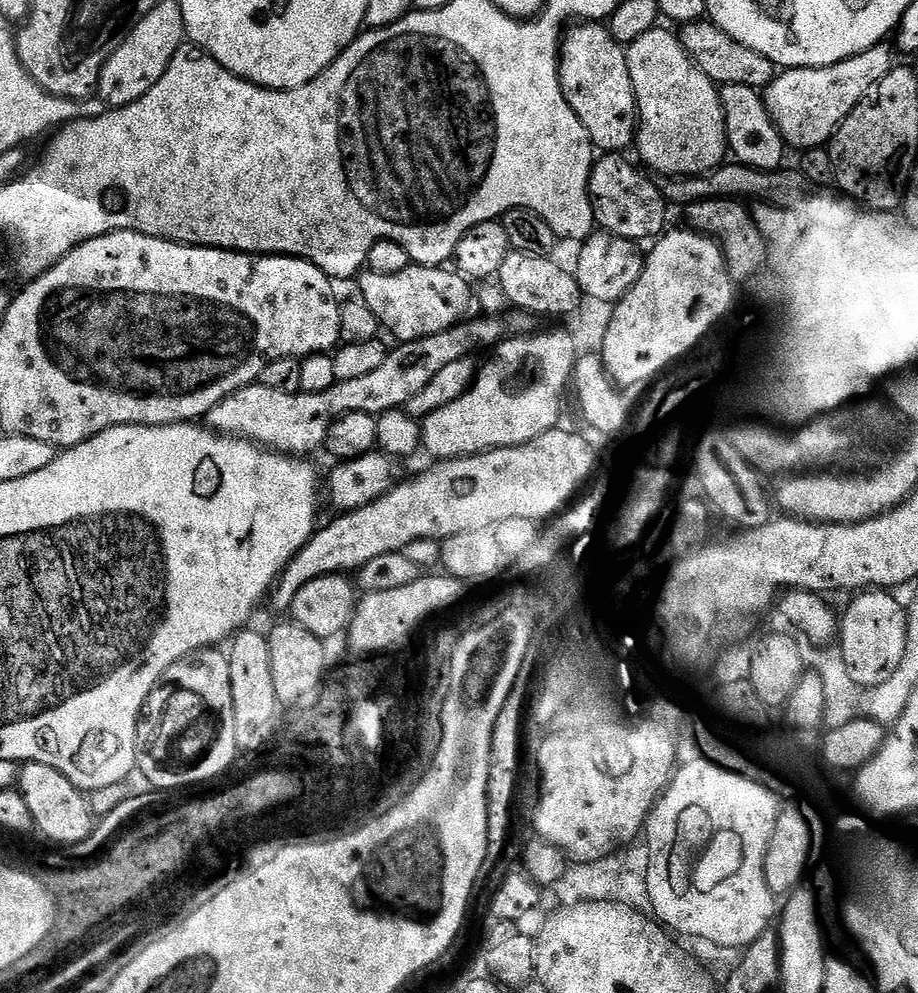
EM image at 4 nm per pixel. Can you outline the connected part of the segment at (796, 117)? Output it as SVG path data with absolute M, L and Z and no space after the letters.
M884 42L875 44L865 52L855 52L850 58L824 64L821 68L786 68L773 75L762 95L766 110L785 145L792 147L793 144L799 150L821 147L856 101L893 67L893 49L886 45Z

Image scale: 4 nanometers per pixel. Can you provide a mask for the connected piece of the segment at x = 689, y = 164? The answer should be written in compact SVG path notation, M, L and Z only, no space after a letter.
M657 26L646 30L646 34L642 34L640 38L634 38L634 42L627 45L626 48L626 66L630 70L630 82L634 86L634 98L636 99L636 119L638 123L634 137L634 148L640 151L640 156L644 159L645 165L643 164L643 167L645 169L653 168L654 171L661 172L659 174L661 177L671 178L673 176L699 175L701 172L710 172L725 163L726 153L728 152L728 135L726 134L726 118L720 101L720 88L690 59L688 51L682 46L679 35L675 31L667 32L663 26Z

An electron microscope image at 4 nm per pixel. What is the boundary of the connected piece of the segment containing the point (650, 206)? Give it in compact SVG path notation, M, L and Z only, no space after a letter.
M604 154L593 163L592 173L588 177L588 196L592 199L596 224L603 231L641 242L663 222L666 201L659 187L651 184L639 167L636 169L634 165L627 164L624 158L620 154Z

